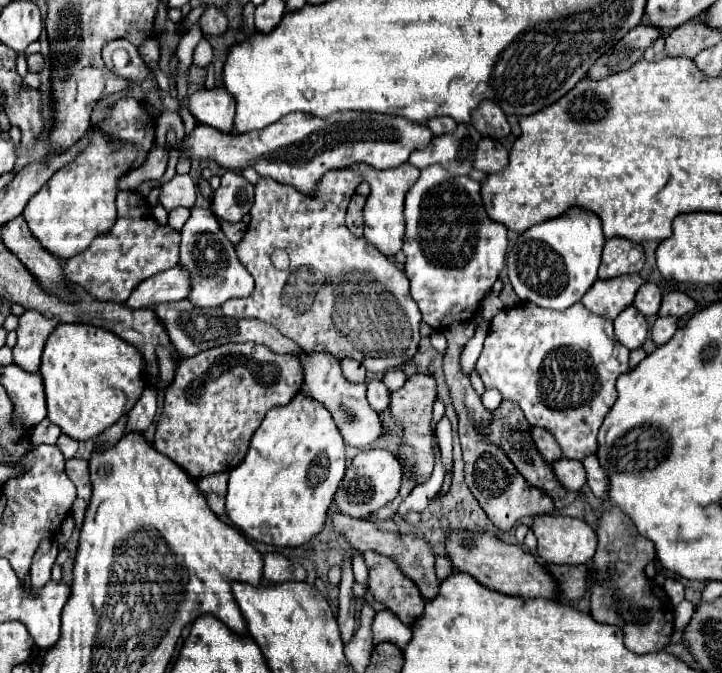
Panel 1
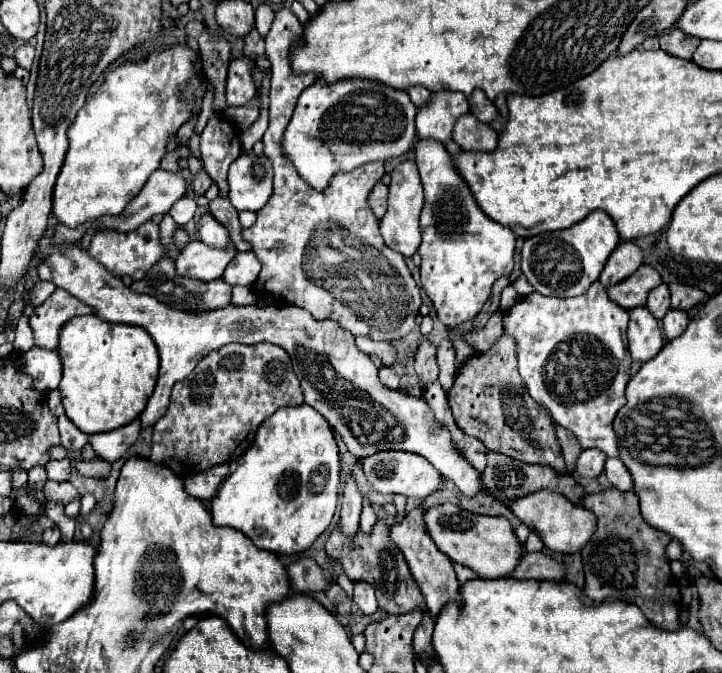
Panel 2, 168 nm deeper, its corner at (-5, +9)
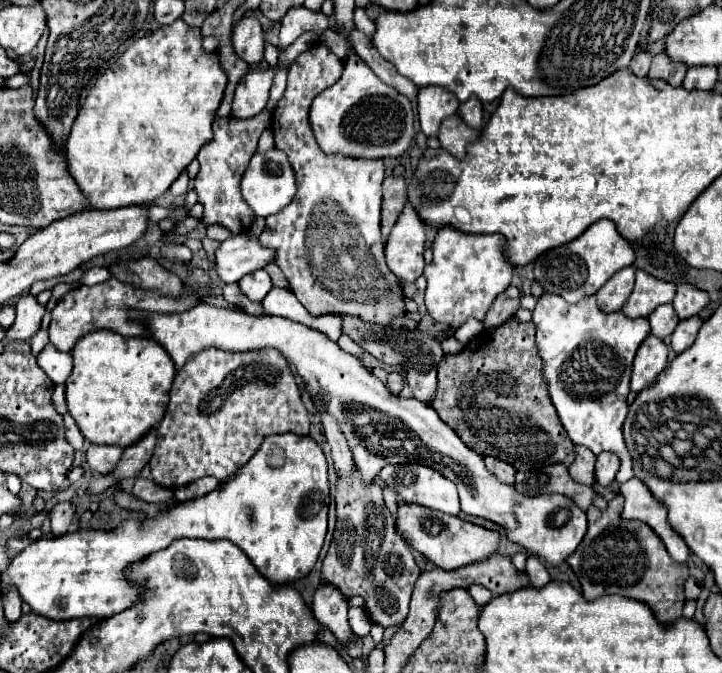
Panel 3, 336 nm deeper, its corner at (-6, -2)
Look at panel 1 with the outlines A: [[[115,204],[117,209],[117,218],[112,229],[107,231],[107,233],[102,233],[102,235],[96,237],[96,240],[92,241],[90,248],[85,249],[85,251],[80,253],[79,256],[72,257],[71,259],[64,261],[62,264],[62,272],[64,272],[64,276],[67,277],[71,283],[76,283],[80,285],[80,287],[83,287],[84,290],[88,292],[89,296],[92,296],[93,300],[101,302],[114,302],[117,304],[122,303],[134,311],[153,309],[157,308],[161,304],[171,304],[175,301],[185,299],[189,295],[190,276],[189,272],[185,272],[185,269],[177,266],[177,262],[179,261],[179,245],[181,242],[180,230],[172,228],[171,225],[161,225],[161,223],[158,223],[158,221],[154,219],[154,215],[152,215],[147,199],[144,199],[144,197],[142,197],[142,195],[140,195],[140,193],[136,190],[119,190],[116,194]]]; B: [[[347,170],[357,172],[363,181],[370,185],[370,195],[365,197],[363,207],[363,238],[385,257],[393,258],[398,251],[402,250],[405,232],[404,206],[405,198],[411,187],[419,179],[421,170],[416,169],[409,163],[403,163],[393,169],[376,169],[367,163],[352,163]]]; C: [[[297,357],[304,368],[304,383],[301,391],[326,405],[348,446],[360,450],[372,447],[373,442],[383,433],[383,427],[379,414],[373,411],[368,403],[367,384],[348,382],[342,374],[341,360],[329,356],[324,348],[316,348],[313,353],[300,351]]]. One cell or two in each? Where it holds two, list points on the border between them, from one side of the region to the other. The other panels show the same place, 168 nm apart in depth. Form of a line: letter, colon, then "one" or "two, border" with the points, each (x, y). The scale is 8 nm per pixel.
A: two, border (176, 266), (157, 272), (143, 280), (127, 297), (124, 301), (125, 303)
B: one
C: one

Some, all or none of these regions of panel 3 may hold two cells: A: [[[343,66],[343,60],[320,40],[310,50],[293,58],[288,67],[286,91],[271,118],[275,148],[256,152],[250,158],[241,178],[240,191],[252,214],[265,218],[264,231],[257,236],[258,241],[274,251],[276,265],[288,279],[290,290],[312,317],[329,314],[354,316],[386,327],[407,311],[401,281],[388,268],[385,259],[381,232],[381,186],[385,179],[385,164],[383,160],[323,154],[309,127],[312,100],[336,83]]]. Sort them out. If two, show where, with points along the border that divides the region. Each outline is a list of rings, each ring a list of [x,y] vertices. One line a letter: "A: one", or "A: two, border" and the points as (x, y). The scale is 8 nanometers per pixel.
A: two, border (274, 148), (280, 150), (287, 158), (296, 187), (293, 197), (280, 210), (264, 217)

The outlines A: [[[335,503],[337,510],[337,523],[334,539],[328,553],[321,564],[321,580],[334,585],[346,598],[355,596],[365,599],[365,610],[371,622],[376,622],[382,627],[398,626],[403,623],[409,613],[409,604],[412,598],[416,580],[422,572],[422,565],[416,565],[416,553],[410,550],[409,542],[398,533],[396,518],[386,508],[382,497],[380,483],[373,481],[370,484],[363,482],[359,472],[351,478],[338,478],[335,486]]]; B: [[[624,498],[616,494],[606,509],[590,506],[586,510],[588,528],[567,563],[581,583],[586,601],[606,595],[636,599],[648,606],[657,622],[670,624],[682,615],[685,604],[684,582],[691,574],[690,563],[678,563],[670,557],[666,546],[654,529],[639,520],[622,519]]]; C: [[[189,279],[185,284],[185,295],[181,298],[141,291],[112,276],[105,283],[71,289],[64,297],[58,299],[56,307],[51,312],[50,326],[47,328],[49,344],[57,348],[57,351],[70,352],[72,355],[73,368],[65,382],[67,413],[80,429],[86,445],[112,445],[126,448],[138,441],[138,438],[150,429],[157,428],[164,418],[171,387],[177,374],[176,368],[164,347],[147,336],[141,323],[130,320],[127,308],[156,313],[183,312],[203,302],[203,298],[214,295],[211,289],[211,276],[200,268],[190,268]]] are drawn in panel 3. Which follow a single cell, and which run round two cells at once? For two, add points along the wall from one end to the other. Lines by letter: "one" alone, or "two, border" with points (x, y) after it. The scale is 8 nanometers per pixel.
A: one
B: one
C: two, border (146, 336), (124, 336), (111, 329), (100, 328), (89, 331), (80, 337), (70, 351)

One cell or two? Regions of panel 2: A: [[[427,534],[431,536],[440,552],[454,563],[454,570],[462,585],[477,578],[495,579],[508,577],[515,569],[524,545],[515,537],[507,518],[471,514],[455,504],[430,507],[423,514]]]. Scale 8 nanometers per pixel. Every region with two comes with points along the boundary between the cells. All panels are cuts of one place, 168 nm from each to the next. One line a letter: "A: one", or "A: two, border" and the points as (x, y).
A: two, border (454, 563), (458, 562), (466, 567), (470, 567), (480, 576)

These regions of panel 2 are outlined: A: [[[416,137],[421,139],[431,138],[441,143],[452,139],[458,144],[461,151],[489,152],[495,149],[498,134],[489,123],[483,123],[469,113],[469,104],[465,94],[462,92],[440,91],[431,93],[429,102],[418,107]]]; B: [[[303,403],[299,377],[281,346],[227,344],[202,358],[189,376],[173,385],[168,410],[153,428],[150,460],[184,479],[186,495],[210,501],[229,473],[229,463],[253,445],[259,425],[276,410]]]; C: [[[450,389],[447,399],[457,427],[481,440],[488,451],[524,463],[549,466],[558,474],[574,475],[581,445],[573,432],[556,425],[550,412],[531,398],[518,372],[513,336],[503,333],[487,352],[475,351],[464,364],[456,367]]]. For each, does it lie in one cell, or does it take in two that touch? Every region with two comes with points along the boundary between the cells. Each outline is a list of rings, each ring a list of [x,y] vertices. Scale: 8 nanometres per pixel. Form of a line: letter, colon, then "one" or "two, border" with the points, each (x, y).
A: two, border (468, 113), (464, 113), (454, 122), (451, 130), (452, 138)
B: two, border (228, 463), (213, 465), (183, 478)
C: two, border (555, 424), (556, 438), (567, 472)

